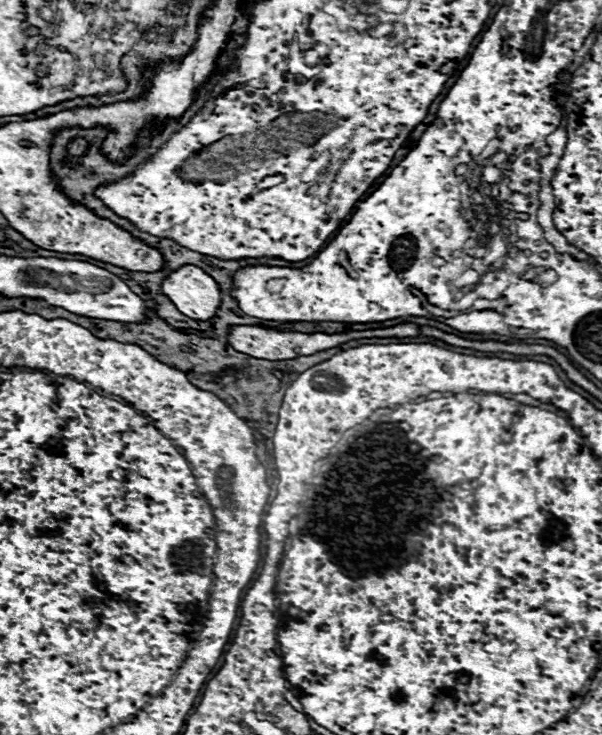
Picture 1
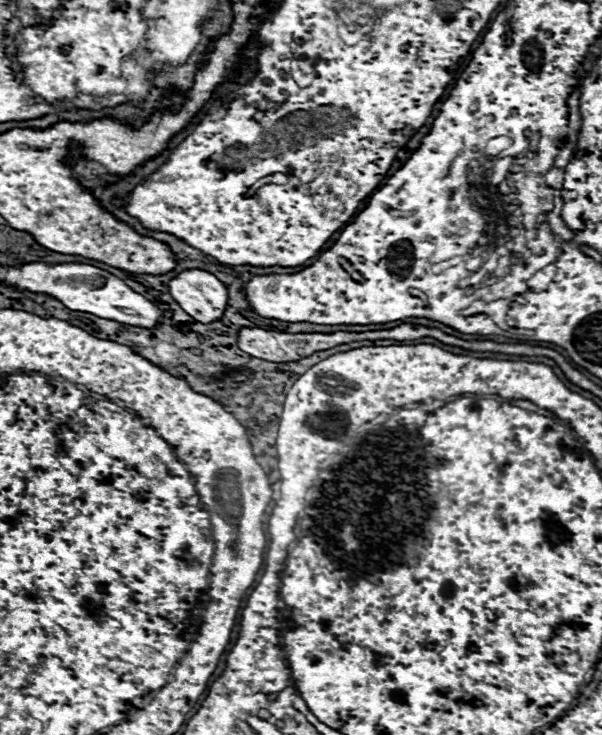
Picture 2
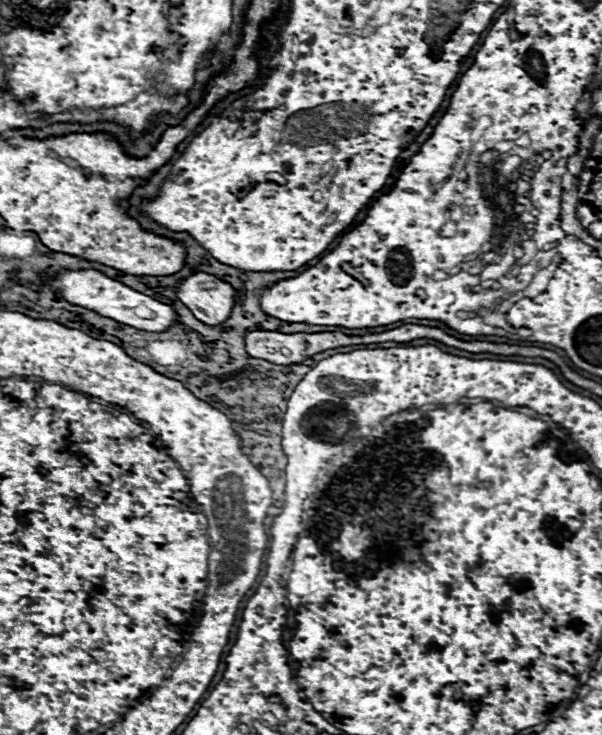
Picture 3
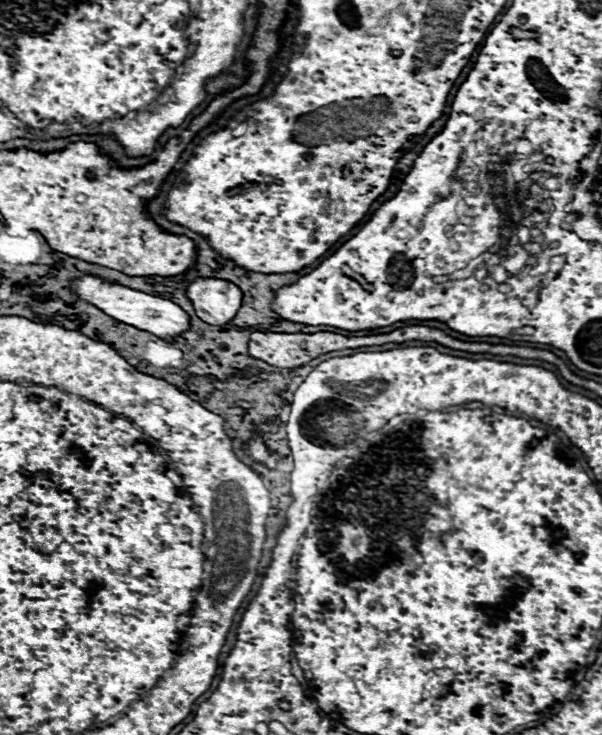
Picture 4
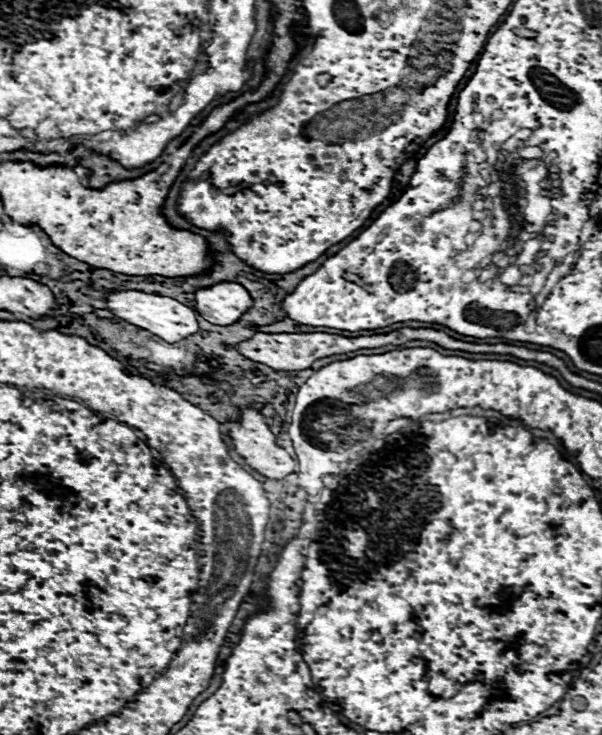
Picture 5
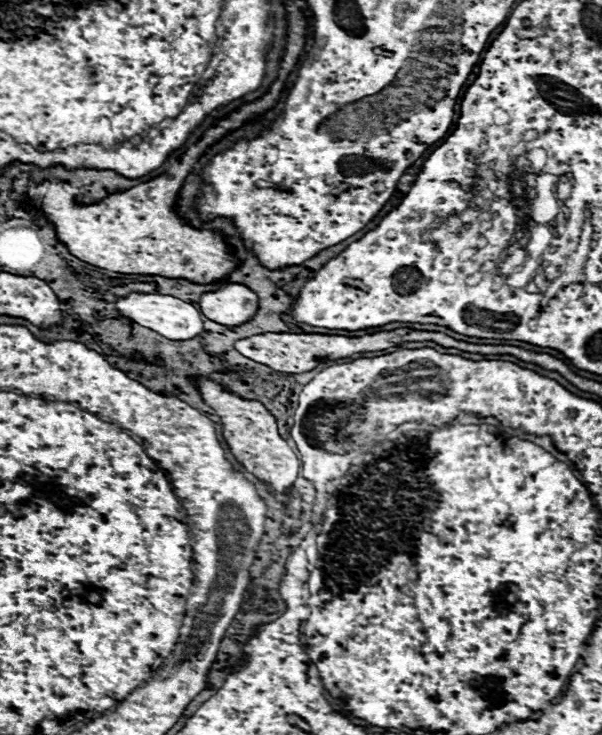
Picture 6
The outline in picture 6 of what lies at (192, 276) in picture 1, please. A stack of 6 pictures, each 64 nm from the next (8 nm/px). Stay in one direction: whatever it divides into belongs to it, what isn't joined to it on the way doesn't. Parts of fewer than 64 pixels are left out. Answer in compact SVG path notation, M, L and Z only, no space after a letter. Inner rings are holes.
M226 284L200 298L200 312L224 326L240 326L258 312L258 296L244 284Z

